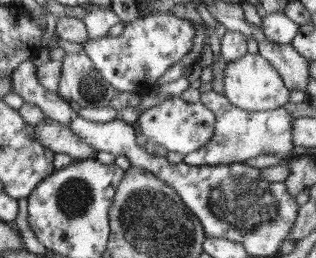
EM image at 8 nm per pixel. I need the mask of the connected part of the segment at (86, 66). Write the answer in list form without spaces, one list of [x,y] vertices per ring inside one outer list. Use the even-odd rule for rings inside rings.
[[[66,52],[62,62],[61,78],[57,93],[64,97],[69,103],[76,102],[81,107],[95,105],[107,105],[116,108],[118,113],[128,106],[136,106],[140,103],[140,95],[137,92],[120,92],[112,85],[104,81],[104,78],[98,73],[92,60],[83,52]]]

